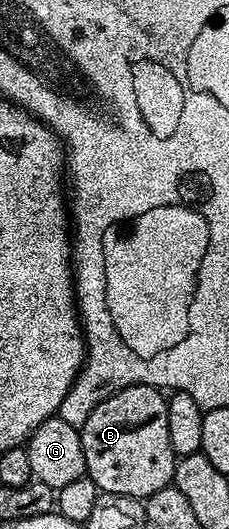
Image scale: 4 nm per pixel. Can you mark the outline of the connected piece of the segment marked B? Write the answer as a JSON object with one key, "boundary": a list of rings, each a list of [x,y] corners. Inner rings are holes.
{"boundary":[[[136,384],[119,390],[111,398],[99,402],[95,410],[91,410],[87,422],[79,431],[85,475],[91,478],[91,482],[95,482],[98,493],[123,494],[144,501],[151,494],[172,485],[175,457],[171,434],[167,434],[167,400],[162,389],[153,388],[149,384]]]}

